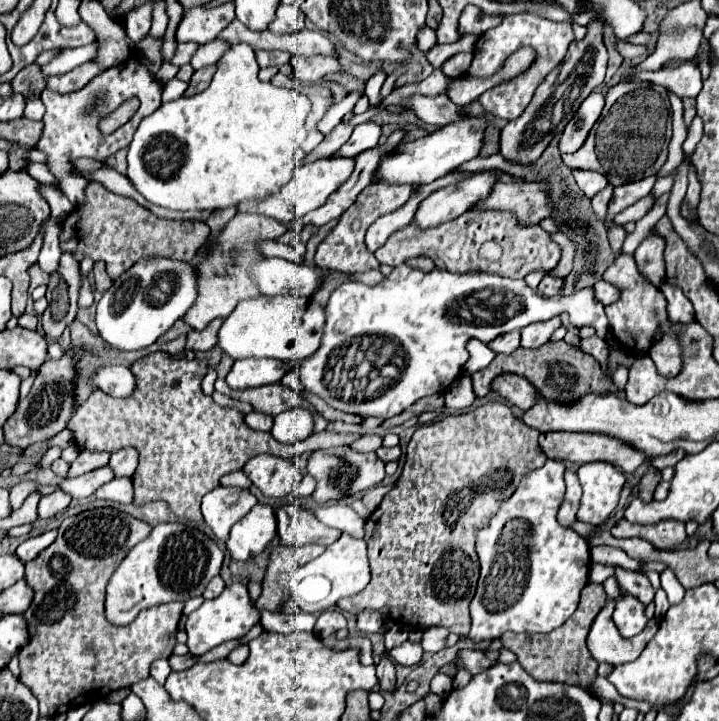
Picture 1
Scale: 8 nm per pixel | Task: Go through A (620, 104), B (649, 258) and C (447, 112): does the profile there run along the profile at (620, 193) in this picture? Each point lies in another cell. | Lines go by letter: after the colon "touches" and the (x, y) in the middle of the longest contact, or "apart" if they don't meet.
A: touches (634, 181)
B: apart
C: apart

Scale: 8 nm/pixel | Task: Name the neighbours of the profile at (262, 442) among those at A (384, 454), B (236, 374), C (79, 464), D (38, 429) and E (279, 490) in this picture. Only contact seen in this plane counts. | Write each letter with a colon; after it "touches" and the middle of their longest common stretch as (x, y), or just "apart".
A: apart
B: apart
C: touches (95, 450)
D: touches (70, 417)
E: touches (266, 455)

